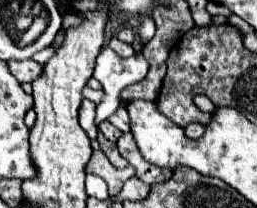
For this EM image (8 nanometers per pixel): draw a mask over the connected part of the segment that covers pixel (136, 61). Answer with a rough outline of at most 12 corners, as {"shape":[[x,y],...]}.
{"shape":[[100,50],[92,74],[104,88],[96,126],[118,110],[128,84],[144,80],[142,52],[130,58]]}

